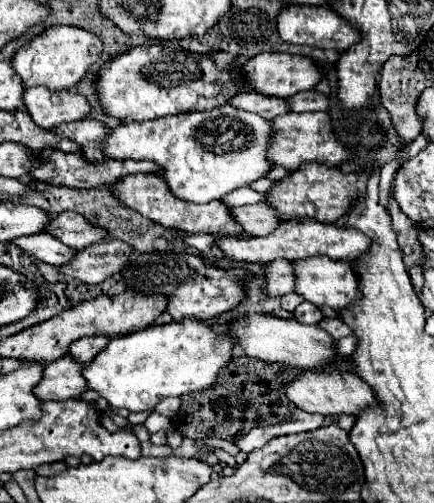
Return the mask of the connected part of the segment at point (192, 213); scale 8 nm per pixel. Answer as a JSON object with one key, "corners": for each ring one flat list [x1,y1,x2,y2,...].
{"corners":[[132,174,132,176,124,176,118,182,114,182,110,186,110,192,126,206,136,210,138,214,142,214,144,218,162,224,168,230,176,230,176,232,184,232,184,234,222,234,222,236,238,236,242,234,242,228,238,226,238,222,230,216,230,210,226,204,222,204,220,200,208,202,208,204,190,204,190,202,182,202,180,198,174,198,174,194,170,194,166,182,158,176,158,174]]}

